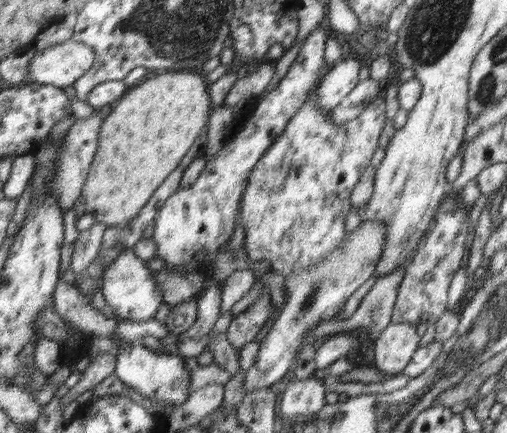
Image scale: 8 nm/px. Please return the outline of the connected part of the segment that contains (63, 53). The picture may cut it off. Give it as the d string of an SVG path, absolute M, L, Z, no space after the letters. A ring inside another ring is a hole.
M70 39L30 56L28 81L66 88L76 83L95 61L90 47Z

